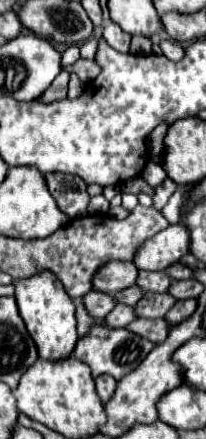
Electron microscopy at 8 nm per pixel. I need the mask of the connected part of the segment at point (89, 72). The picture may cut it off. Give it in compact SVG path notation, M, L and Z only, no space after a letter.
M78 59L78 63L74 63L74 65L66 67L66 69L70 73L76 73L82 83L88 83L88 81L96 79L98 73L100 73L100 67L98 67L98 63L94 59Z

